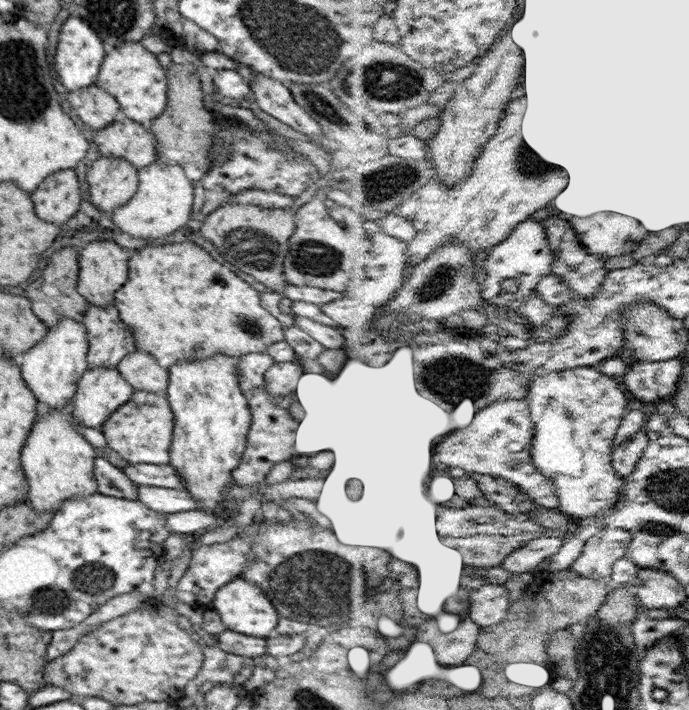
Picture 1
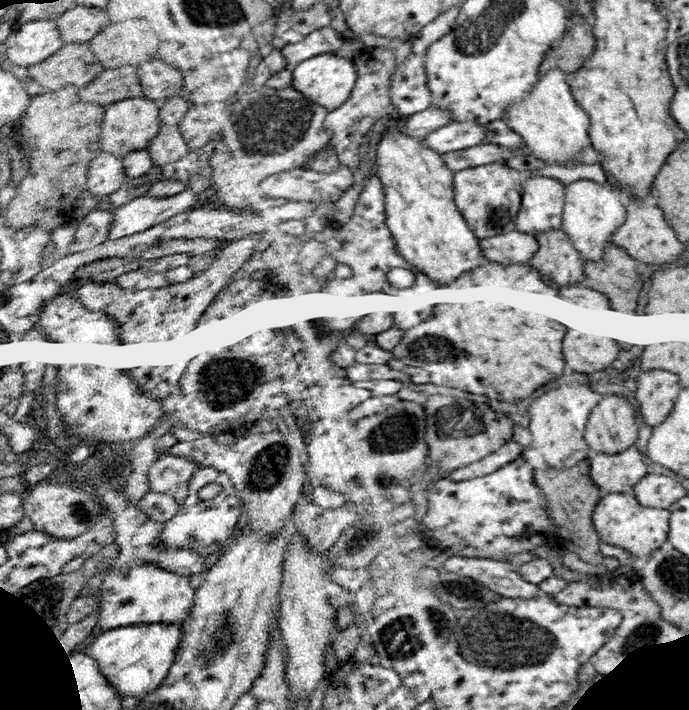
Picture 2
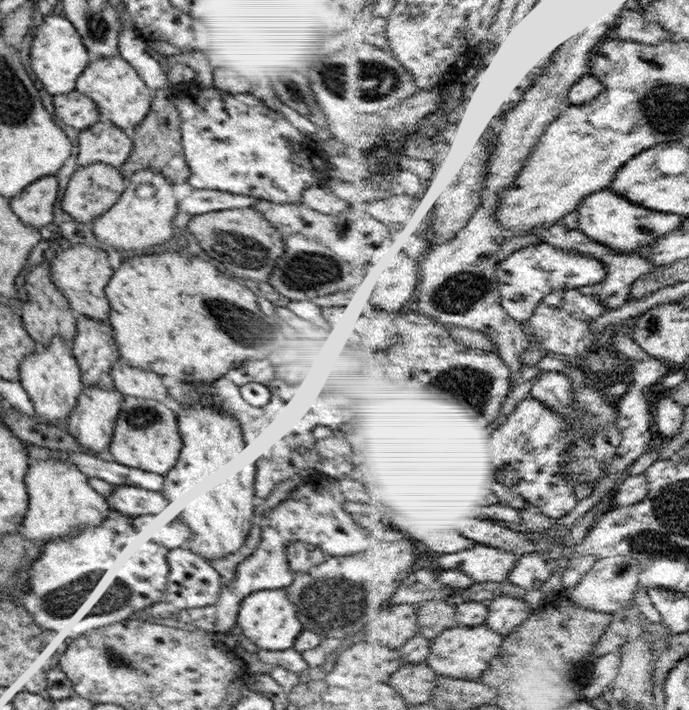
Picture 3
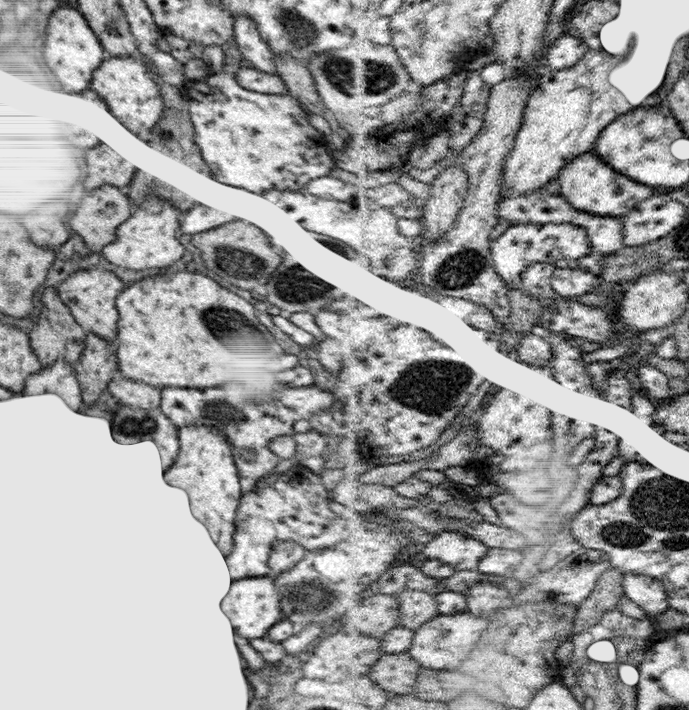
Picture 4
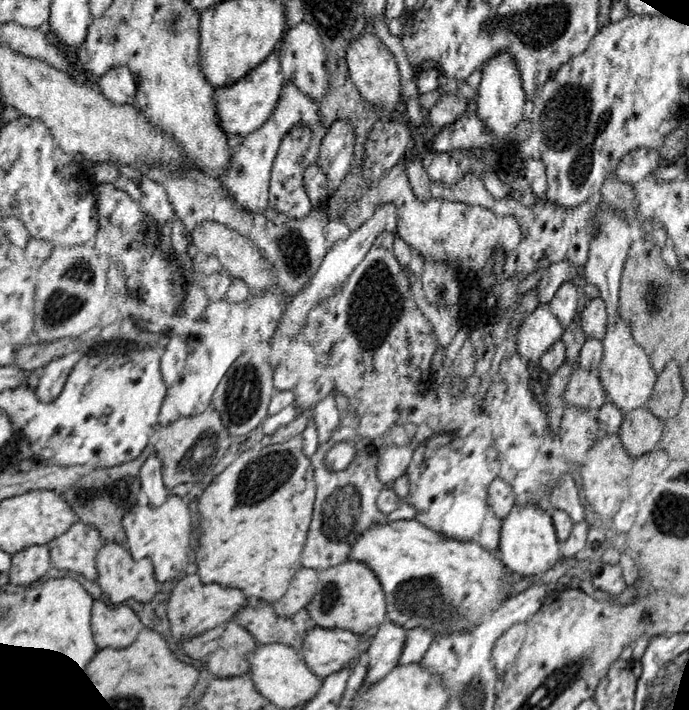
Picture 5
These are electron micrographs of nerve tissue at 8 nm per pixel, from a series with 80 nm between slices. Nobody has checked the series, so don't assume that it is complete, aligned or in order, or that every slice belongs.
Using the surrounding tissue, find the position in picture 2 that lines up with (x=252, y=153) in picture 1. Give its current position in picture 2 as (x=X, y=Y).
(x=494, y=515)

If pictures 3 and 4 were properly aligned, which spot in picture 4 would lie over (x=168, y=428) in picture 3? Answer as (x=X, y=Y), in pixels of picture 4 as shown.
(x=162, y=432)

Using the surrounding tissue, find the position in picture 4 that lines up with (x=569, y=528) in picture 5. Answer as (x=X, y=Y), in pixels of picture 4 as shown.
(x=279, y=637)

